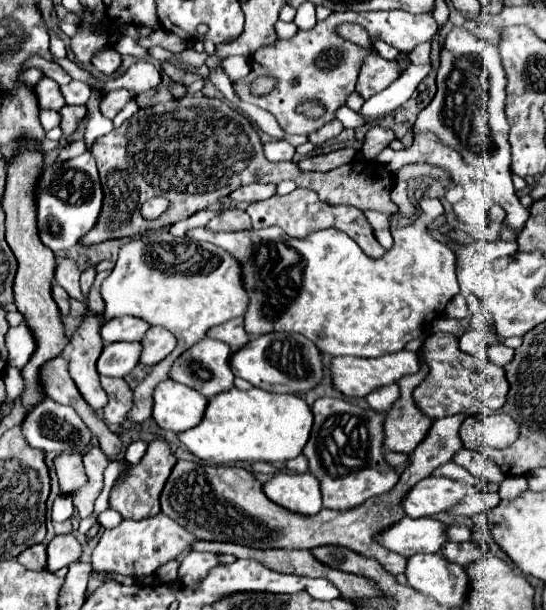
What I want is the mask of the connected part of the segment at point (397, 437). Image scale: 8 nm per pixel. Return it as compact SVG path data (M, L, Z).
M421 363L419 373L411 377L403 377L399 381L401 397L387 411L387 419L385 419L385 449L411 453L425 439L433 419L421 413L421 409L417 409L411 397L413 387L417 387L425 379L425 375L427 375L427 365Z

